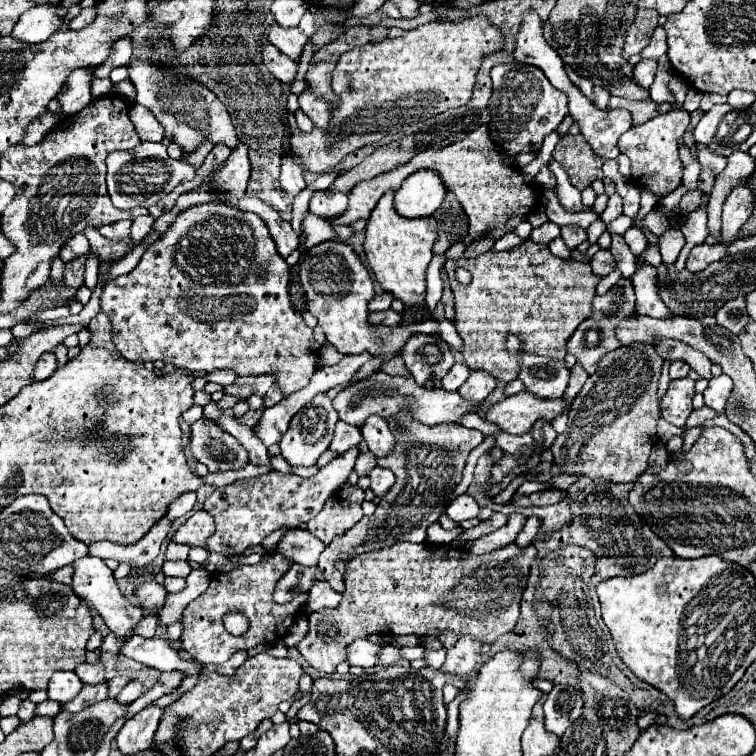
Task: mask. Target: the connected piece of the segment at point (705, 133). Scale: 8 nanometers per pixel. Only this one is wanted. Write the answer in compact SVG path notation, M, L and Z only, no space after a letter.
M718 104L718 106L714 106L712 110L708 110L704 116L702 116L702 120L698 122L698 126L696 126L696 130L694 130L694 140L696 142L700 142L700 144L706 144L712 152L718 152L718 144L716 144L716 130L718 130L718 124L724 120L724 116L728 114L728 112L732 112L733 110L747 110L748 108L734 108L734 106L730 106L730 104Z

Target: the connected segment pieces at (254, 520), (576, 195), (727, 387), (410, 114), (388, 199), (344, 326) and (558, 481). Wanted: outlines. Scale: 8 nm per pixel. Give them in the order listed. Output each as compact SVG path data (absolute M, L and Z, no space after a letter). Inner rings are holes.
M352 448L350 452L334 458L326 468L318 470L312 478L272 472L216 488L204 502L204 510L212 514L216 522L216 532L208 540L208 550L220 552L224 556L236 556L242 554L248 546L260 544L270 532L278 528L302 528L322 510L330 494L348 480L356 456L358 448Z
M550 162L550 170L554 172L554 176L556 176L556 180L558 180L556 194L558 194L558 198L560 198L560 204L562 204L566 210L570 210L570 212L588 210L588 208L580 202L580 190L570 184L568 172L562 168L562 164Z
M720 374L718 378L712 378L708 382L708 388L704 390L704 402L706 402L706 406L714 408L716 412L724 412L730 392L732 392L730 378L726 378L726 374Z
M484 14L470 16L460 22L432 22L410 30L400 38L386 38L380 44L356 46L338 60L332 76L332 88L340 98L340 106L330 110L332 112L330 132L314 128L310 134L304 134L298 130L298 134L290 138L292 154L298 156L298 160L306 166L306 170L328 172L346 154L354 152L360 146L374 144L382 140L386 134L398 134L402 126L408 126L412 122L428 120L450 108L460 108L468 104L472 98L482 58L500 50L504 50L504 36L500 28L490 24L490 20Z
M386 192L372 210L366 226L364 254L378 280L378 284L392 292L404 304L424 304L426 296L426 268L432 260L432 244L436 240L436 220L428 218L402 218L394 208L394 192Z
M340 240L322 242L308 250L304 262L300 264L300 280L308 298L308 312L314 314L326 334L326 340L342 354L360 354L370 352L372 356L384 356L390 360L402 348L410 334L424 332L426 324L412 326L372 326L368 316L368 302L376 296L374 284L368 276L368 270L362 266L360 258L352 248Z
M562 472L562 474L556 474L550 482L552 482L552 484L556 484L556 488L566 490L566 488L568 488L568 486L572 486L580 476L582 476L582 474L564 474L564 472Z

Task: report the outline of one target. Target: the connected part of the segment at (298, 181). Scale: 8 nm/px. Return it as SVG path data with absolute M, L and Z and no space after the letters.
M284 156L282 158L282 174L280 174L280 184L282 188L296 196L300 194L304 188L306 188L306 182L304 182L304 168L300 164L296 164L290 156Z

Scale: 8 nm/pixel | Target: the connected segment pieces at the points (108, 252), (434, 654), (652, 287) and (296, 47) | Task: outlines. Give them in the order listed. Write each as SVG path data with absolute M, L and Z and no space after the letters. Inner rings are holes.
M86 228L84 234L90 240L90 248L92 248L94 256L98 258L98 262L122 260L134 246L142 244L142 242L134 242L132 236L126 236L122 240L108 240L108 238L100 236L100 232L96 228Z
M442 648L442 650L428 650L426 660L428 660L428 664L432 668L442 668L442 664L446 660L446 648Z
M646 265L637 269L632 276L632 284L636 290L636 312L650 318L670 318L666 304L658 300L658 286L655 283L656 268Z
M272 24L270 28L270 34L268 34L268 40L280 50L284 52L286 56L290 56L292 60L300 60L300 54L302 54L302 48L308 40L308 36L304 36L298 28L294 30L286 30L286 28L278 28L276 24Z

